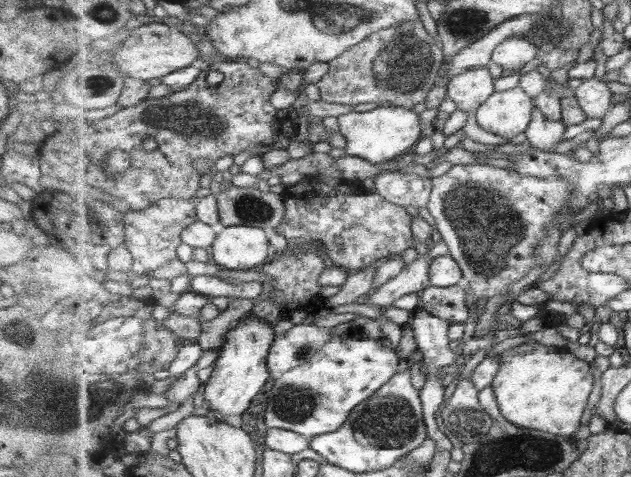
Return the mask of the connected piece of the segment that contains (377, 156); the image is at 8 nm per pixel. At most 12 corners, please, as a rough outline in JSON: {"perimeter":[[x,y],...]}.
{"perimeter":[[393,105],[337,118],[346,152],[398,160],[429,131]]}

